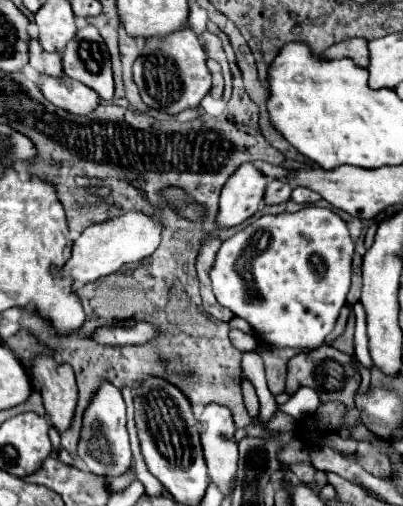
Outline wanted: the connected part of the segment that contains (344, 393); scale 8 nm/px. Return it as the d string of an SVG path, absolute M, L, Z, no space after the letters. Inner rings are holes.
M322 345L314 349L312 353L298 353L288 361L288 379L286 379L286 393L296 393L300 387L312 387L322 403L324 401L342 401L348 407L346 423L344 425L354 425L358 423L358 411L354 409L354 391L360 385L360 373L352 363L352 355L346 355L332 345Z

